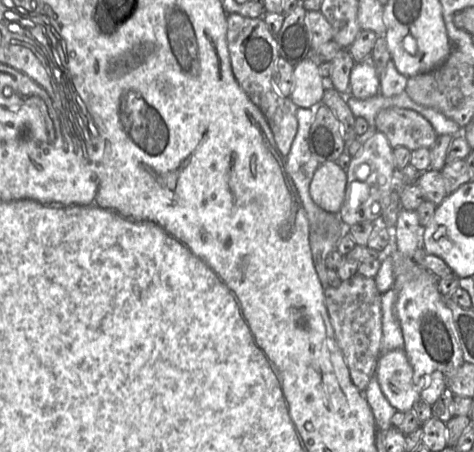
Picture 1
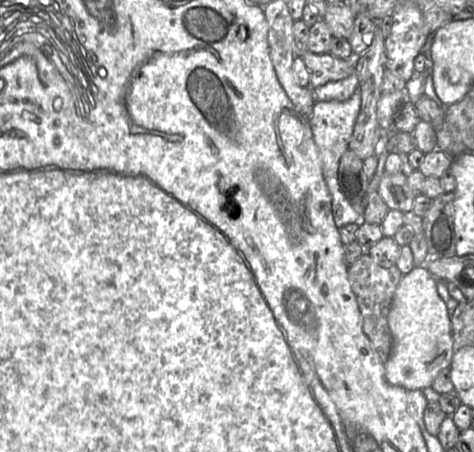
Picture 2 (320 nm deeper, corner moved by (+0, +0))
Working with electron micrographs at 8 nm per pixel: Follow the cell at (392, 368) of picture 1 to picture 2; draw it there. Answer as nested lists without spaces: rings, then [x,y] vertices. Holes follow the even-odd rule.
[[[423,267],[402,276],[389,312],[391,354],[385,363],[386,380],[405,390],[430,387],[438,374],[449,367],[454,354],[450,315],[437,292],[437,279]]]

